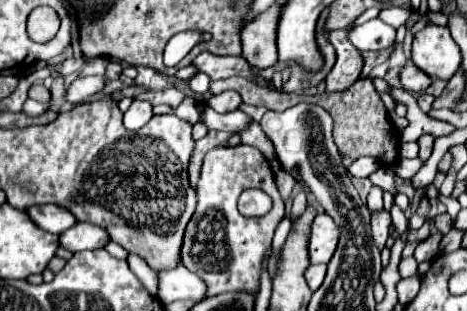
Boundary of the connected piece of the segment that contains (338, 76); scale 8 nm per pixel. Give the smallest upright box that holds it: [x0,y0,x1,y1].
[325,27,363,93]

